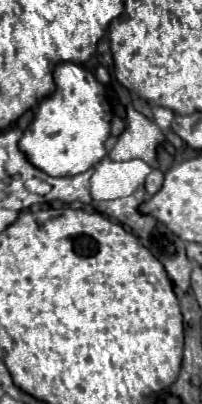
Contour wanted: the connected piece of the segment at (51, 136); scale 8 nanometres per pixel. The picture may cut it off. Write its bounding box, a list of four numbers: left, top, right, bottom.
[18,63,112,177]

